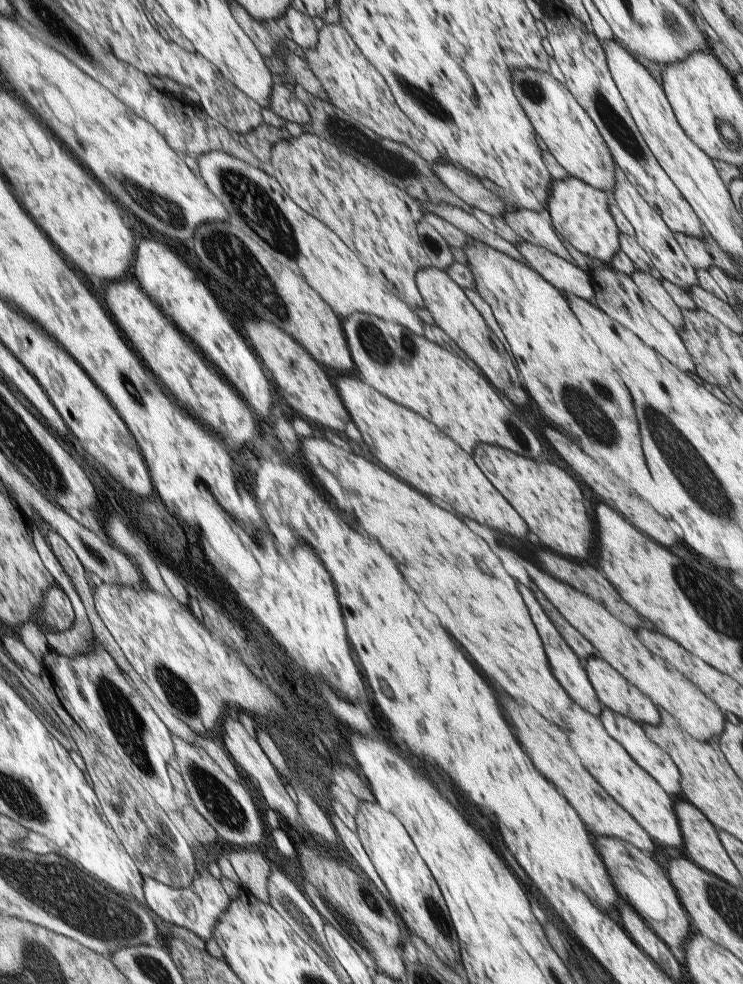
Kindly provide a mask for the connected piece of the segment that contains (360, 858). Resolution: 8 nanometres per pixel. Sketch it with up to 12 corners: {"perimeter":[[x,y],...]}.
{"perimeter":[[331,814],[335,834],[343,848],[389,900],[385,884],[377,876],[359,836]]}

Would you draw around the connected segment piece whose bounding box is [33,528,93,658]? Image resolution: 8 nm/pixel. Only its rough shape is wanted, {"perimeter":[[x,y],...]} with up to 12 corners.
{"perimeter":[[33,530],[33,546],[71,600],[75,622],[65,632],[45,630],[51,650],[79,656],[91,648],[91,622],[69,576],[47,540]]}

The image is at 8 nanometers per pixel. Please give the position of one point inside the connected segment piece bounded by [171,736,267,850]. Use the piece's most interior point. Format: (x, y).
(225, 805)

